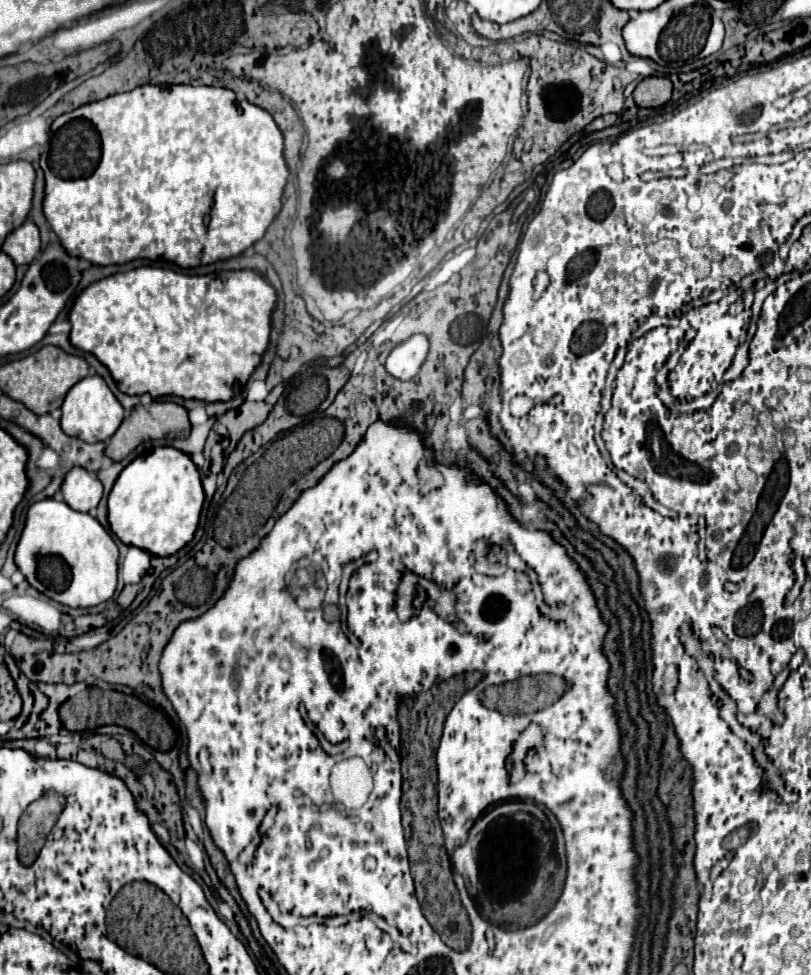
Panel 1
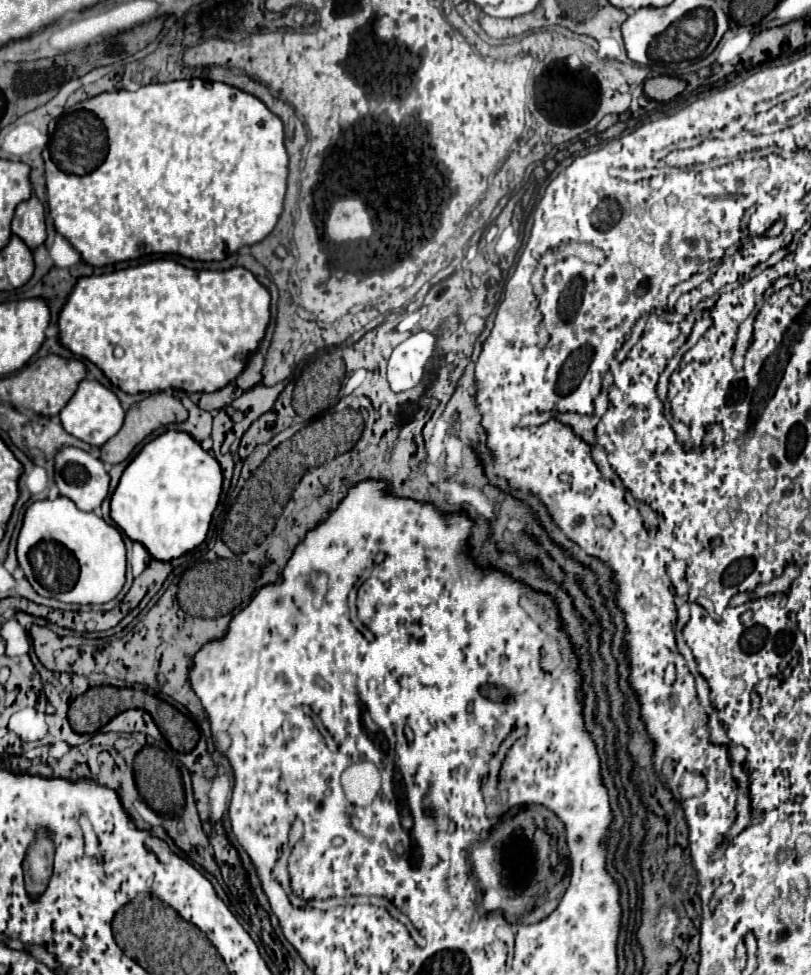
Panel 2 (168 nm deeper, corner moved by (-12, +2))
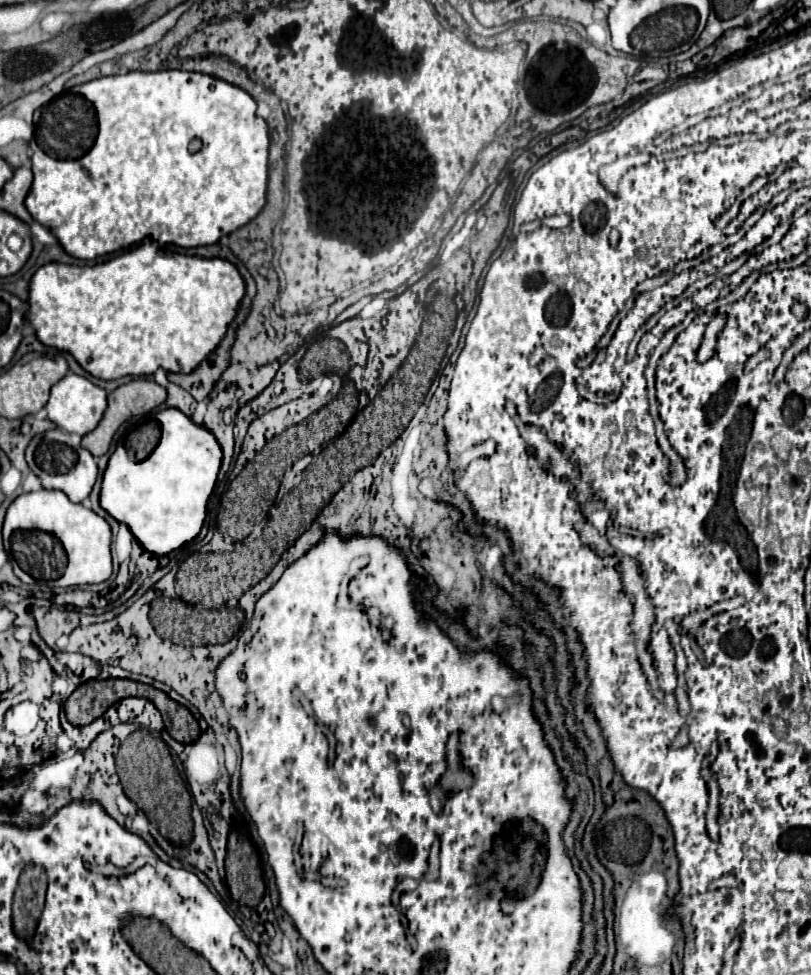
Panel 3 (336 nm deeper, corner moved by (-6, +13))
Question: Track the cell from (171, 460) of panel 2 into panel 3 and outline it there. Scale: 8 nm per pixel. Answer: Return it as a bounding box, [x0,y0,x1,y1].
[100,409,222,555]

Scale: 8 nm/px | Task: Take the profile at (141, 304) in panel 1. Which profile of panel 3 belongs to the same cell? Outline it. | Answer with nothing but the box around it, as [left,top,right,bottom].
[30,241,246,379]

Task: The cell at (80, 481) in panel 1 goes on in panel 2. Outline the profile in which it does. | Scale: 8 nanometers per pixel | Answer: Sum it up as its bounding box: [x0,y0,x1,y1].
[54,446,110,512]

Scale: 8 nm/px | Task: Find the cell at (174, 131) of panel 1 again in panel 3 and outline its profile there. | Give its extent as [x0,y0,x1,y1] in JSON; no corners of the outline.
[26,71,270,259]

